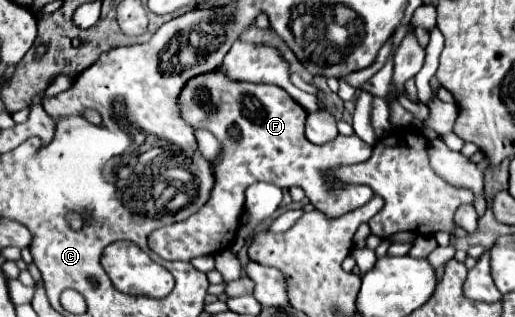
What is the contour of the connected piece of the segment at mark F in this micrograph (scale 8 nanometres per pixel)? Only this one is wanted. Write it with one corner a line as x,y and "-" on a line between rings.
226,82
212,104
208,130
222,142
220,178
216,178
210,200
196,214
150,234
150,250
164,256
164,260
188,262
196,256
216,254
234,244
244,210
244,190
254,182
274,182
278,188
300,186
312,206
326,218
340,218
364,206
374,196
368,186
348,186
338,192
324,186
326,170
342,164
366,162
372,156
372,146
362,142
356,134
338,136
322,146
308,142
304,136
304,108
278,86

